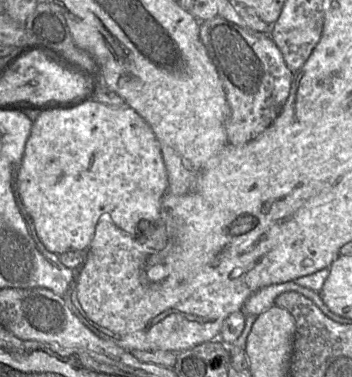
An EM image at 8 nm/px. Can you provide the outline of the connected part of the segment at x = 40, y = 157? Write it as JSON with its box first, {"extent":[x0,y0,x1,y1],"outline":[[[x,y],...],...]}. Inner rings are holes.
{"extent":[18,99,168,255],"outline":[[[91,99],[69,109],[42,111],[33,122],[19,170],[18,192],[25,213],[33,223],[40,241],[49,252],[60,255],[68,251],[86,251],[93,239],[95,227],[102,219],[111,220],[116,226],[133,235],[136,240],[141,240],[142,234],[146,233],[146,228],[154,228],[159,219],[161,203],[167,190],[168,175],[159,141],[150,125],[133,108],[127,105],[112,107]]]}

